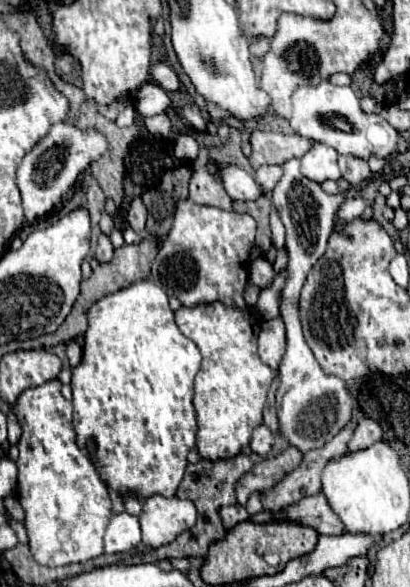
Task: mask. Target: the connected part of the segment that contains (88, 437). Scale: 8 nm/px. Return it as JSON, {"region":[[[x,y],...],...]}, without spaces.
{"region":[[[139,280],[135,284],[131,284],[129,288],[123,288],[118,292],[109,294],[105,298],[101,298],[99,302],[95,302],[89,312],[87,312],[87,320],[89,320],[89,328],[85,332],[85,344],[83,344],[83,362],[79,366],[73,368],[73,378],[71,378],[71,390],[73,390],[73,428],[75,428],[75,442],[79,448],[87,450],[89,444],[95,448],[95,456],[93,462],[97,466],[97,472],[101,476],[101,480],[113,488],[119,496],[123,496],[123,506],[125,512],[129,512],[131,516],[139,516],[143,510],[143,502],[149,496],[161,494],[165,498],[173,498],[183,474],[185,474],[185,466],[187,466],[187,454],[189,450],[195,446],[195,434],[197,434],[197,424],[195,424],[195,410],[193,410],[193,380],[195,374],[201,368],[201,354],[199,348],[185,338],[173,318],[173,310],[169,308],[169,298],[165,296],[165,292],[161,288],[157,288],[157,284],[153,284],[151,280]]]}

